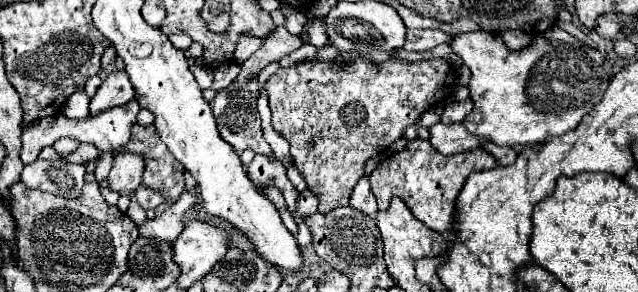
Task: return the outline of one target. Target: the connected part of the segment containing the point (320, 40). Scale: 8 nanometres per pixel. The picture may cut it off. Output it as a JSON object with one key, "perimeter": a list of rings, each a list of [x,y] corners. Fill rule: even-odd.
{"perimeter":[[[317,20],[317,22],[311,24],[309,44],[313,44],[315,48],[323,48],[327,44],[327,36],[325,36],[325,30],[323,30],[323,20]]]}

